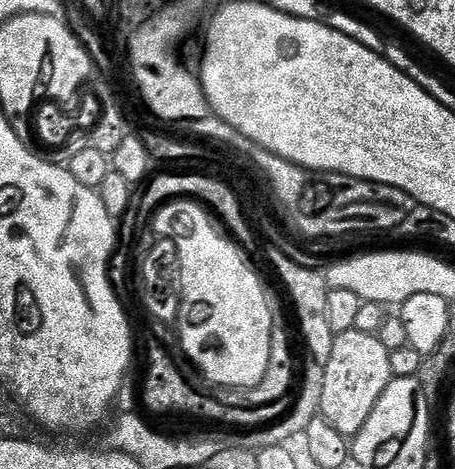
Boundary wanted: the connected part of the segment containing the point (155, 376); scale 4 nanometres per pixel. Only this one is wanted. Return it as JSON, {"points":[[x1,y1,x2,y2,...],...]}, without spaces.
{"points":[[153,347,153,352,147,356,149,368,145,371,145,380,141,383,141,395,145,398,145,407,149,411,154,411,157,415,186,415,189,419,213,419,216,415,226,415,233,423,238,423,241,429,261,429,266,425,273,425,278,422,278,408,272,407,252,407,251,409,239,409,230,411,227,405,221,403,220,398,212,399,209,395,204,395,201,391,196,391,187,380,181,376,182,368,178,364,172,363]]}

